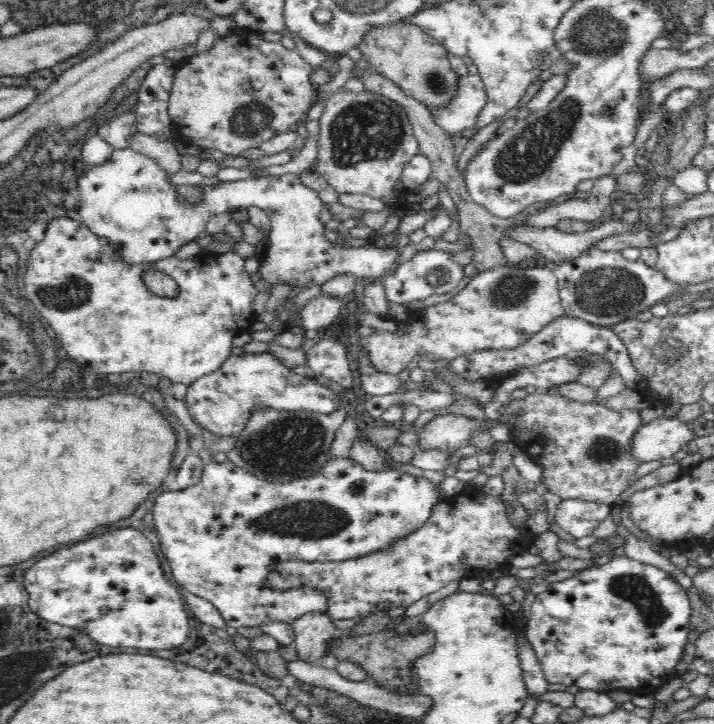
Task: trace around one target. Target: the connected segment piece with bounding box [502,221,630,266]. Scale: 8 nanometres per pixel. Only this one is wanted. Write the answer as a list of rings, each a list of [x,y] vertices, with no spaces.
[[[606,221],[602,223],[599,227],[595,229],[590,229],[586,232],[580,233],[568,233],[560,232],[556,227],[548,226],[546,228],[534,228],[533,226],[528,226],[527,224],[514,224],[509,228],[506,228],[502,232],[503,236],[510,236],[528,246],[532,246],[537,252],[537,256],[541,261],[550,261],[556,266],[562,265],[564,262],[573,260],[576,256],[580,256],[582,251],[588,250],[592,244],[596,244],[598,240],[608,236],[614,236],[616,234],[628,233],[630,232],[630,225],[622,221]]]

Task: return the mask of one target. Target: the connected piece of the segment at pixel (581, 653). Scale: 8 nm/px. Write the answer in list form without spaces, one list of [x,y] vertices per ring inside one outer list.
[[[624,556],[614,557],[608,563],[597,567],[588,567],[575,573],[568,579],[546,583],[545,589],[535,595],[535,602],[532,604],[532,614],[530,614],[526,626],[526,637],[536,652],[541,663],[544,675],[549,684],[562,684],[565,687],[577,686],[582,690],[597,691],[608,694],[611,691],[637,690],[639,693],[655,694],[663,684],[670,680],[674,674],[678,662],[684,655],[685,646],[688,642],[688,634],[691,630],[690,616],[692,616],[692,606],[688,593],[668,572],[650,564],[636,561]]]

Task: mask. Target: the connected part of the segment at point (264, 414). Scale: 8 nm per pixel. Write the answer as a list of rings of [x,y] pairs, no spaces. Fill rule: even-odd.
[[[259,405],[252,410],[252,417],[244,430],[240,432],[236,439],[235,446],[227,453],[227,460],[232,464],[243,468],[250,474],[270,482],[290,482],[299,478],[306,478],[316,474],[330,460],[330,449],[334,442],[338,429],[347,420],[351,409],[340,407],[332,414],[319,414],[298,410],[296,412],[286,412],[269,406]]]

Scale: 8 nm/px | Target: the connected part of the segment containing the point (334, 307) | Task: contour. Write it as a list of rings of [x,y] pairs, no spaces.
[[[320,293],[312,297],[301,310],[299,324],[307,330],[318,330],[328,324],[339,322],[338,314],[346,300]]]

